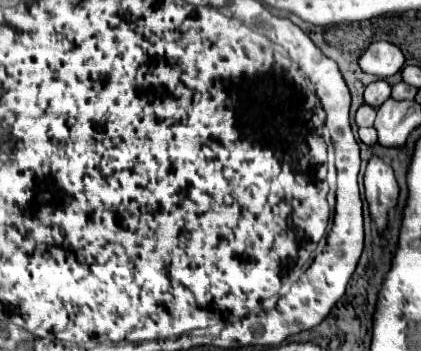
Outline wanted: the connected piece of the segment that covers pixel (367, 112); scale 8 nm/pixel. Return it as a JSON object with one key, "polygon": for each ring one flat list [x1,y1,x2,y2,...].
{"polygon":[[366,103,360,105,360,109,356,111,356,123,358,123,358,127,372,127,374,119,376,119,376,109,368,107]]}

